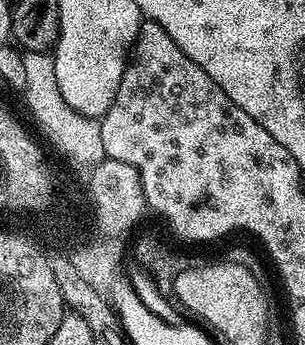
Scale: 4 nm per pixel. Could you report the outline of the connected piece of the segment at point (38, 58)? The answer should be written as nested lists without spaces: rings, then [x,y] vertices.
[[[25,52],[24,62],[26,87],[22,91],[22,97],[28,104],[33,119],[40,124],[41,131],[48,136],[49,143],[76,165],[93,167],[97,162],[105,160],[99,120],[79,113],[62,97],[62,91],[58,89],[58,75],[54,73],[52,57],[47,53]]]

